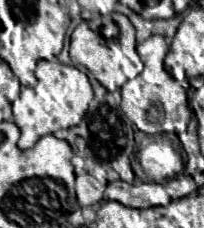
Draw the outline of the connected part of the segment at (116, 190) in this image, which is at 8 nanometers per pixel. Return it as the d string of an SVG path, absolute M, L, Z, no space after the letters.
M114 181L106 185L104 201L118 201L126 207L146 209L146 207L156 207L156 205L168 205L172 199L164 191L164 185L160 183L132 185L126 181Z

